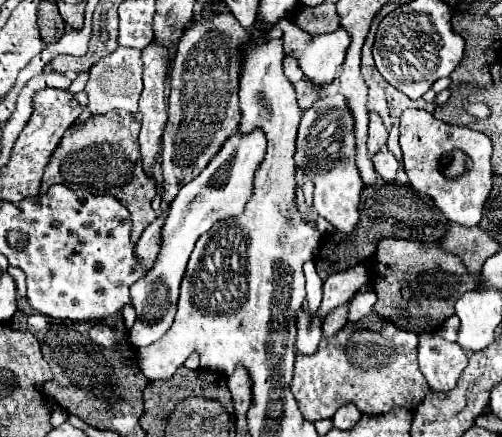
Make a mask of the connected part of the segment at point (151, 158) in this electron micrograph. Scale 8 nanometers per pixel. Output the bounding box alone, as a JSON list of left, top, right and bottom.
[140,44,166,178]

